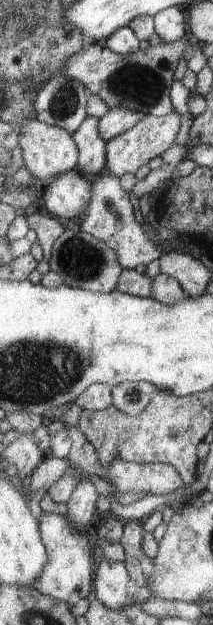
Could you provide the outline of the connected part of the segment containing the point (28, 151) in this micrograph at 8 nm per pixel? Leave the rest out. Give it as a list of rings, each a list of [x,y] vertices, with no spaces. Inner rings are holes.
[[[28,120],[19,127],[20,145],[24,154],[25,167],[36,182],[48,184],[69,171],[78,169],[80,149],[77,148],[73,134],[58,126],[51,126],[40,120]]]

